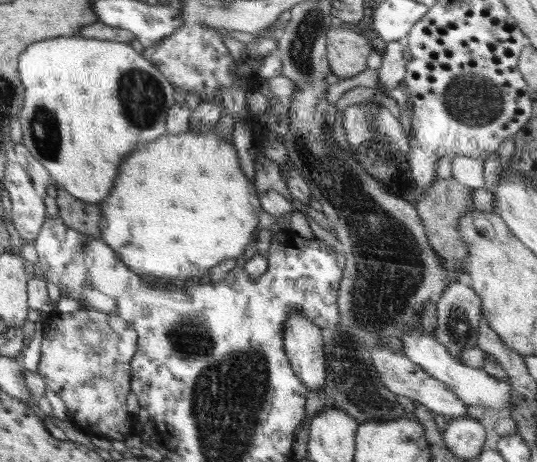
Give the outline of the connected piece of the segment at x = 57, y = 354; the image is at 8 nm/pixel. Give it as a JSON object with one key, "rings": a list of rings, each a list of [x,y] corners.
{"rings":[[[83,306],[70,313],[55,311],[43,321],[41,356],[36,371],[44,378],[46,388],[51,388],[65,403],[67,420],[74,422],[83,434],[125,441],[133,434],[125,398],[131,384],[129,362],[137,347],[136,330],[121,317]]]}

